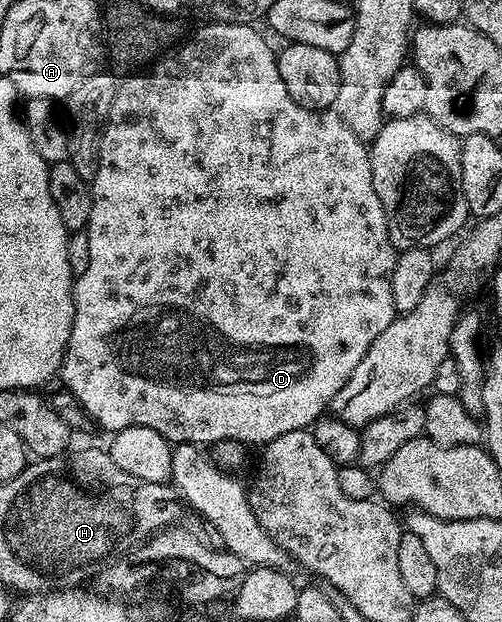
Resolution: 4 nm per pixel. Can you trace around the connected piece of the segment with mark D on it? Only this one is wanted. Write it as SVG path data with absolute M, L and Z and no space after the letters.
M228 21L228 22L229 22L229 23L209 23L209 24L207 24L207 25L206 25L206 27L201 27L201 28L199 28L199 29L198 29L198 31L197 31L197 32L195 32L195 33L194 33L194 35L193 35L193 36L191 36L191 37L190 37L190 39L189 39L189 36L188 36L188 38L186 38L186 39L185 39L185 40L184 40L184 42L182 42L182 43L181 43L181 44L180 44L180 46L178 46L178 47L177 47L177 48L176 48L176 50L174 50L174 51L173 51L173 52L172 52L172 53L169 53L169 54L166 54L166 55L165 55L165 56L164 56L164 57L162 57L162 58L160 58L160 59L158 59L158 60L156 60L156 62L154 62L154 63L153 63L153 64L152 64L152 66L150 66L150 67L149 67L149 68L148 68L148 69L145 69L145 70L142 70L142 71L141 71L141 72L140 72L140 73L129 73L129 74L126 74L126 75L125 75L125 76L124 76L124 78L122 78L122 79L121 79L121 80L120 80L120 82L118 82L118 85L117 85L117 92L116 92L116 93L115 93L115 101L114 101L114 102L113 102L113 104L112 104L112 105L111 105L111 113L110 113L110 114L109 114L109 117L108 117L108 119L106 119L106 121L105 121L105 126L104 126L104 128L103 128L103 130L102 130L102 132L101 132L101 156L100 156L100 157L99 157L99 169L98 169L98 170L97 170L97 172L96 172L96 173L95 173L95 177L94 177L94 178L93 178L93 180L91 180L91 190L92 190L92 192L93 192L93 204L92 204L92 205L91 205L91 217L90 217L90 218L89 218L89 226L88 226L88 228L87 228L87 230L88 230L88 232L89 232L89 264L88 264L88 265L87 265L87 269L83 269L83 270L82 270L82 271L81 271L81 272L80 272L80 273L79 273L79 274L78 274L78 275L77 275L77 276L76 276L76 279L75 279L75 282L74 282L74 284L73 284L73 328L72 328L72 329L71 329L71 337L70 337L70 338L69 338L69 344L68 344L68 345L67 345L67 349L66 349L66 350L65 350L65 356L64 356L64 357L63 357L63 361L62 361L62 362L61 362L61 369L60 369L60 372L59 372L59 379L62 379L62 381L63 381L63 382L65 382L65 383L62 383L62 384L63 384L63 387L64 387L64 390L67 390L67 391L70 391L70 393L72 393L72 394L73 394L73 395L74 395L74 396L75 396L75 398L77 398L77 399L78 399L78 401L79 401L79 402L80 402L80 403L81 403L81 405L82 405L82 408L83 408L83 409L84 409L84 410L85 410L85 411L86 411L86 413L87 413L87 415L88 415L88 416L89 416L89 418L90 418L90 419L91 419L91 420L93 420L93 421L95 421L95 423L96 423L96 426L97 426L97 427L98 427L98 425L99 425L99 426L101 426L101 427L102 427L102 429L103 429L103 430L105 430L105 431L109 431L109 432L108 432L108 433L116 433L116 432L119 432L119 431L122 431L122 430L123 430L123 429L127 429L127 428L128 428L128 427L134 427L134 426L135 426L135 425L143 425L143 426L144 426L144 427L146 427L146 428L147 428L147 429L155 429L155 433L159 433L159 434L160 434L160 435L162 435L162 437L163 437L163 438L164 438L164 439L168 439L168 440L169 440L169 442L170 442L170 443L172 443L172 444L174 444L174 445L178 445L178 444L196 444L196 445L206 445L206 444L205 444L205 443L207 443L207 445L214 445L214 444L217 444L217 443L219 443L219 442L225 442L225 441L235 441L235 442L239 442L239 443L241 443L241 444L244 444L244 445L251 445L251 443L257 443L257 444L256 444L256 445L264 445L264 444L267 444L267 443L270 443L270 441L272 441L272 440L273 440L273 439L274 439L274 438L275 438L275 437L283 437L283 433L291 433L291 432L292 432L292 431L304 431L304 430L306 430L306 429L309 429L309 428L312 428L312 426L313 426L313 424L314 424L314 423L316 423L316 422L317 422L317 420L318 420L318 419L320 419L320 418L322 418L322 416L324 416L324 415L325 415L325 414L326 414L326 412L328 412L328 411L329 411L329 410L330 410L330 407L331 407L331 404L332 404L332 401L333 401L333 398L334 398L334 397L335 397L335 393L339 393L339 389L343 389L343 385L347 385L347 381L348 381L348 380L349 380L349 379L350 379L350 377L351 377L351 376L353 376L353 374L354 374L354 373L355 373L355 365L359 365L359 361L363 361L363 357L364 357L364 356L365 356L365 354L366 354L366 353L367 353L367 349L371 349L371 345L372 345L372 344L373 344L373 342L374 342L374 341L375 341L375 337L379 337L379 333L383 333L383 329L387 329L387 325L391 325L391 321L392 321L392 320L393 320L393 318L394 318L394 317L395 317L395 312L394 312L394 310L393 310L393 301L392 301L392 293L391 293L391 273L392 273L392 272L393 272L393 270L394 270L394 269L395 269L395 261L396 261L396 260L397 260L397 256L398 256L398 252L397 252L397 251L396 251L396 250L395 250L395 248L394 248L394 245L393 245L393 242L392 242L392 241L391 241L391 237L390 237L390 236L389 236L389 230L388 230L388 229L387 229L387 217L386 217L386 216L385 216L385 214L384 214L384 213L383 213L383 205L382 205L382 204L381 204L381 202L380 202L380 201L379 201L379 193L375 193L375 181L374 181L374 180L373 180L373 178L372 178L372 177L371 177L371 161L370 161L370 160L369 160L369 147L368 147L368 146L367 146L367 143L366 143L366 140L363 140L363 139L360 139L360 138L359 138L359 137L355 137L355 133L351 133L351 129L347 129L347 125L346 125L346 124L345 124L345 122L344 122L344 121L343 121L343 120L341 120L341 118L340 118L340 117L339 117L339 116L338 116L338 115L337 115L337 113L336 113L336 110L333 110L333 109L326 109L326 110L324 110L324 111L312 111L312 110L311 110L311 109L307 109L307 108L306 108L306 107L304 107L304 106L303 106L303 105L299 105L299 101L295 101L295 97L291 97L291 93L287 93L287 85L283 85L283 77L279 77L279 65L278 65L278 64L277 64L277 56L276 56L276 54L275 54L275 51L274 51L274 48L272 48L272 49L271 49L271 48L269 48L269 43L268 43L268 41L267 41L267 40L265 40L265 39L264 39L264 37L263 37L263 36L261 36L261 35L260 35L260 33L259 33L259 32L257 32L257 31L256 31L256 29L255 29L255 28L256 28L256 26L253 26L253 25L250 25L250 24L248 24L248 23L242 23L242 22L240 22L240 21Z

